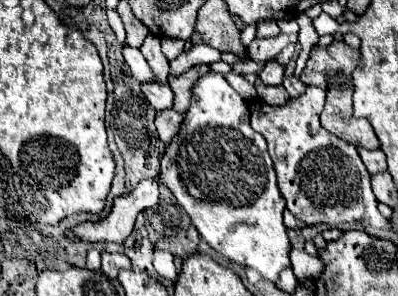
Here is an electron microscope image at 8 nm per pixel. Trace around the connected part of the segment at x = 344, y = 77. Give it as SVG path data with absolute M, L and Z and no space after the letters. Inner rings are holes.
M333 40L327 48L315 48L307 60L305 70L301 72L299 80L305 84L313 84L313 86L321 86L327 92L327 102L325 108L321 112L321 124L323 128L327 128L331 134L335 134L337 138L353 144L353 146L361 146L367 150L377 150L379 148L379 138L375 136L375 130L371 128L371 124L367 120L355 120L353 118L353 80L351 74L355 70L355 66L359 64L359 50L351 48L349 44L345 44L343 40L337 42Z

